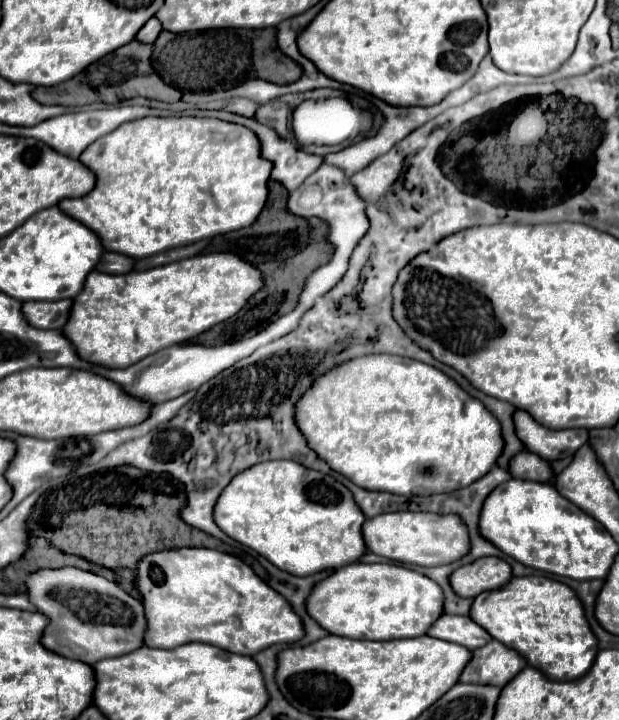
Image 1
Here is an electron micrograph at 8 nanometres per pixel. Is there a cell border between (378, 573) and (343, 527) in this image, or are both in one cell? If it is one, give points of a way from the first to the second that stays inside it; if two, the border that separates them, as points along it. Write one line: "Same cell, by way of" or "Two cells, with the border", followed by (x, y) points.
Two cells, with the border (332, 571), (339, 570), (339, 568), (344, 568), (356, 564), (357, 562), (360, 562)

